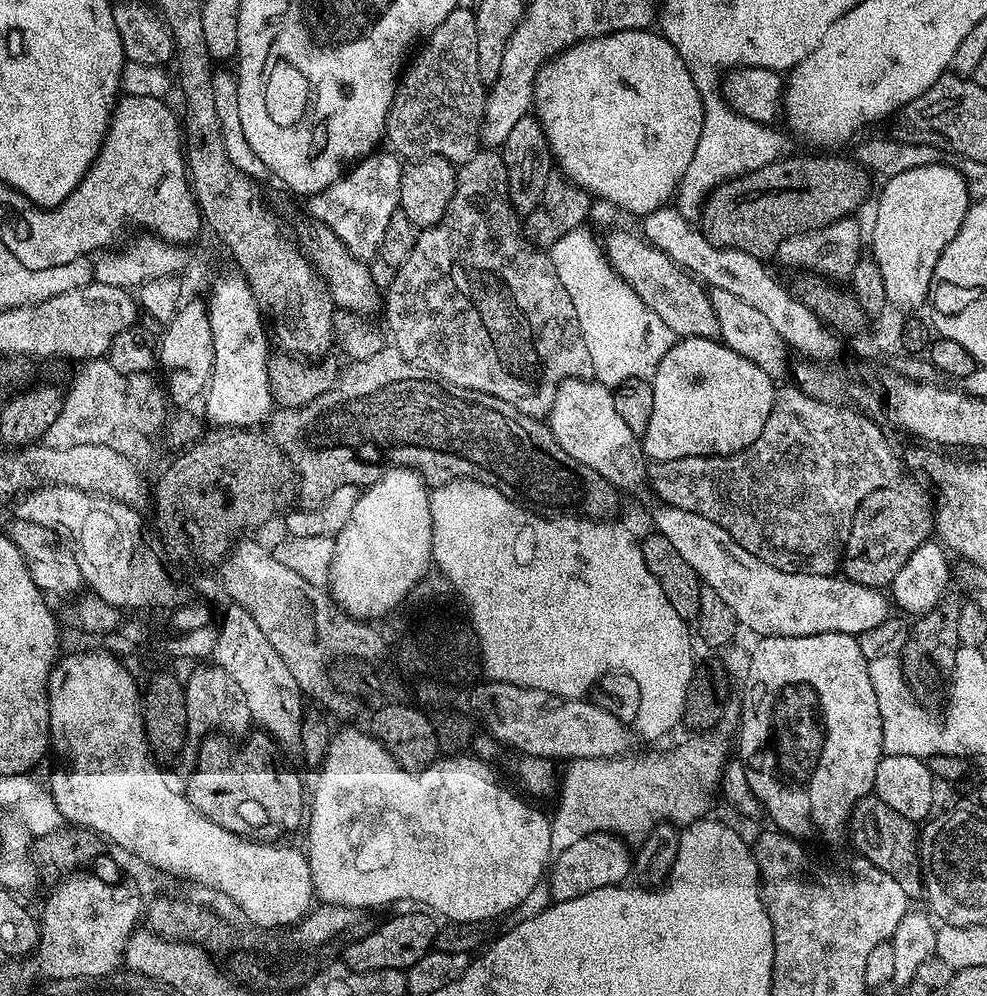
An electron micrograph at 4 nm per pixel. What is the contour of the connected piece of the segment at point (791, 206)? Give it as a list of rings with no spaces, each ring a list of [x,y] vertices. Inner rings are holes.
[[[797,154],[785,155],[784,159],[776,160],[773,164],[762,166],[758,170],[754,170],[750,174],[741,176],[739,180],[728,180],[724,184],[719,184],[717,188],[712,189],[708,194],[708,199],[704,201],[702,209],[702,231],[704,237],[709,242],[715,244],[717,248],[737,248],[751,256],[759,256],[761,258],[775,257],[777,255],[779,246],[787,236],[799,236],[801,232],[813,232],[815,228],[824,228],[830,222],[838,222],[839,220],[849,219],[860,208],[860,203],[864,200],[864,195],[868,192],[869,173],[861,168],[859,163],[853,162],[851,159],[842,160],[836,154],[820,154],[824,156],[796,156]]]

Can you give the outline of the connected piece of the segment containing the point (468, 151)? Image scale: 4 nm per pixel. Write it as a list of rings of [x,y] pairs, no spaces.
[[[458,7],[446,14],[446,19],[419,45],[418,51],[403,69],[388,111],[387,143],[392,143],[389,144],[391,151],[401,158],[420,160],[423,156],[441,156],[452,164],[462,165],[474,158],[481,147],[480,123],[484,117],[485,103],[486,86],[478,78],[476,13],[471,8]]]

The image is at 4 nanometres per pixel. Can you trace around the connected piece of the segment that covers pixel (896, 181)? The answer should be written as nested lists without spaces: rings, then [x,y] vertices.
[[[937,162],[930,166],[918,166],[918,170],[906,170],[906,174],[889,176],[883,181],[884,189],[880,192],[880,201],[876,204],[876,221],[872,224],[872,249],[870,255],[878,262],[878,270],[882,270],[882,282],[886,286],[886,298],[889,305],[895,308],[916,308],[928,299],[928,291],[932,288],[934,266],[938,266],[938,258],[958,230],[968,213],[970,195],[968,184],[959,167],[952,168],[945,162]]]

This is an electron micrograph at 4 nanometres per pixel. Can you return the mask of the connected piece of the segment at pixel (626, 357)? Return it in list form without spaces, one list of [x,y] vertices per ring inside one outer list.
[[[584,226],[575,228],[555,240],[550,255],[562,286],[566,286],[566,294],[570,294],[570,302],[574,302],[574,314],[578,314],[586,350],[590,350],[592,376],[611,389],[627,380],[648,380],[678,337],[608,265],[603,247],[586,229]]]

